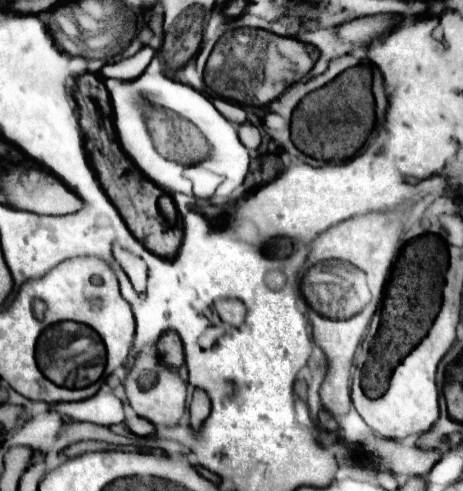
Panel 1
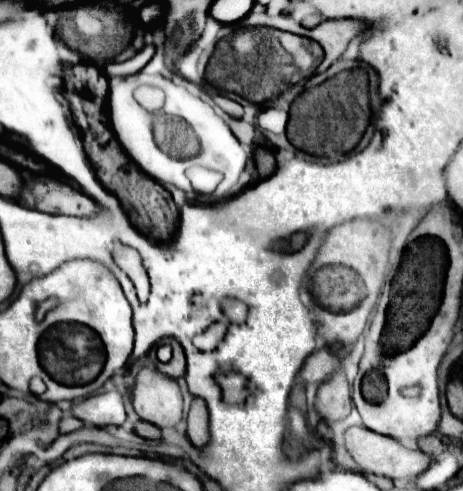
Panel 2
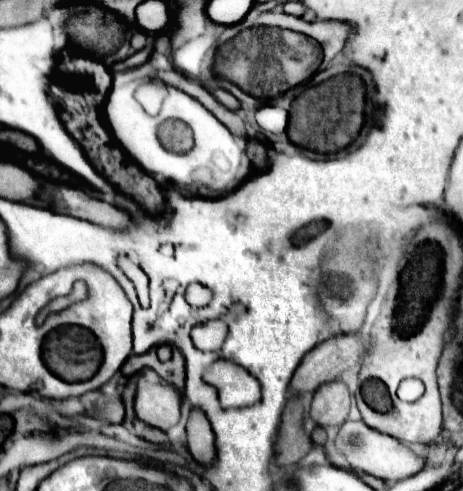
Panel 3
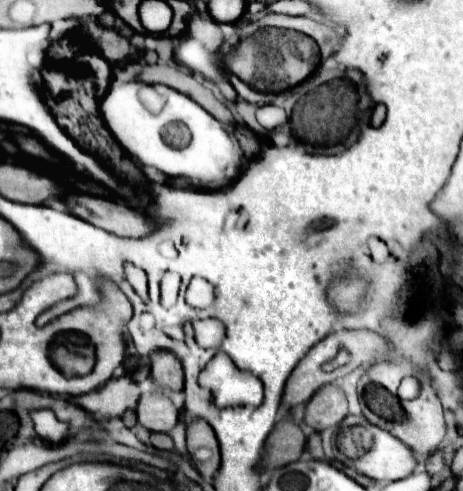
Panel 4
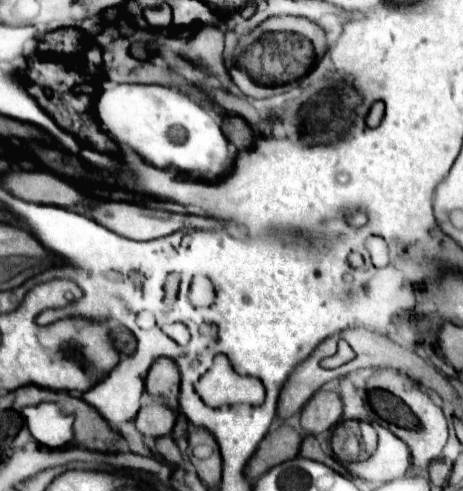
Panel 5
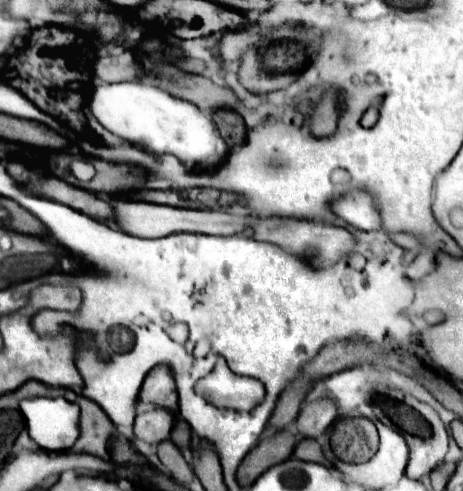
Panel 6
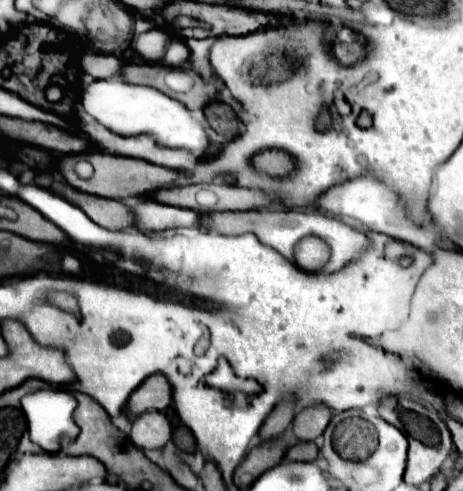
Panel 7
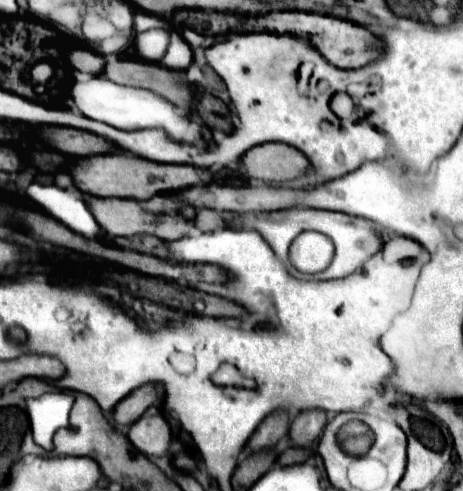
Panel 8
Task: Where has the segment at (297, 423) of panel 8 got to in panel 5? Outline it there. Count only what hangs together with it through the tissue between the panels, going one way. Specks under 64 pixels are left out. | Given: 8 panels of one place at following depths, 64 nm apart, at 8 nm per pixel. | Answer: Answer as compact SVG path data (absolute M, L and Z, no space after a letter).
M322 390L320 394L314 394L308 404L302 408L302 428L310 434L320 434L330 428L334 428L344 414L344 404L338 392L334 390Z

